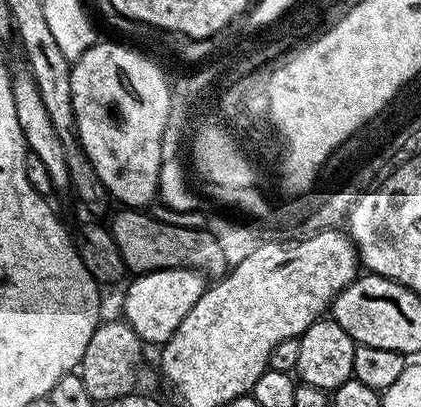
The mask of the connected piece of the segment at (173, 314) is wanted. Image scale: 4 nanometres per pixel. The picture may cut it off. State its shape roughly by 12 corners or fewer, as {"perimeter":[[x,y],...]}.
{"perimeter":[[187,266],[127,283],[123,321],[163,344],[206,289]]}

